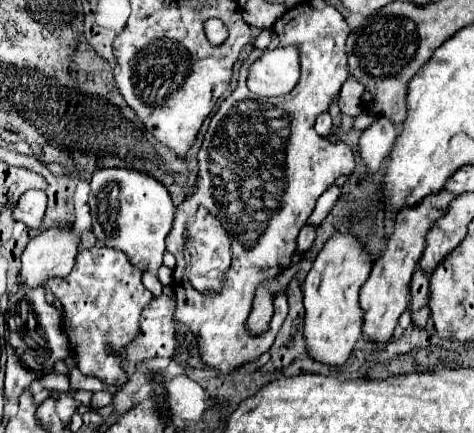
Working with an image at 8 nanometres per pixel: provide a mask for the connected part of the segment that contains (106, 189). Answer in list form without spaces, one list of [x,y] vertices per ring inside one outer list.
[[[99,168],[91,178],[89,206],[93,218],[93,234],[101,246],[121,250],[127,254],[135,268],[155,274],[163,264],[165,238],[173,226],[175,206],[171,196],[159,180],[151,180],[145,172],[135,172],[133,168]]]

